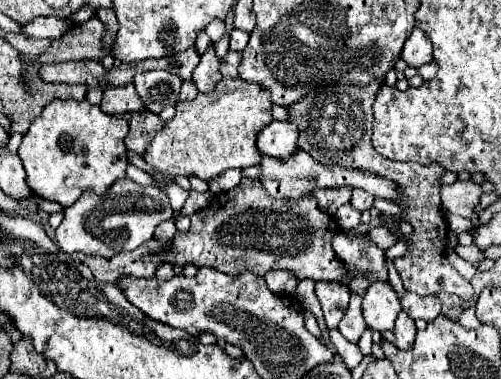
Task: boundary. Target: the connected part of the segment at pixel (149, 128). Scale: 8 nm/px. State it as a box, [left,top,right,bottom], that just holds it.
[125,109,163,155]

